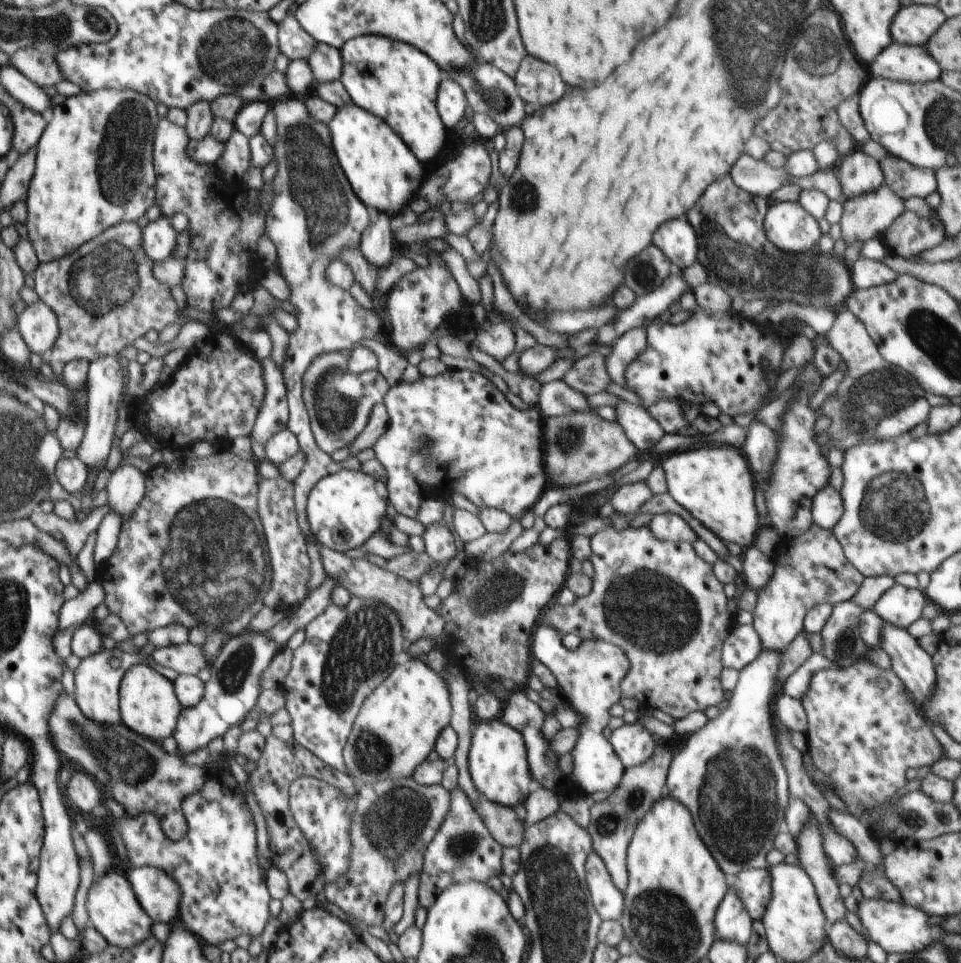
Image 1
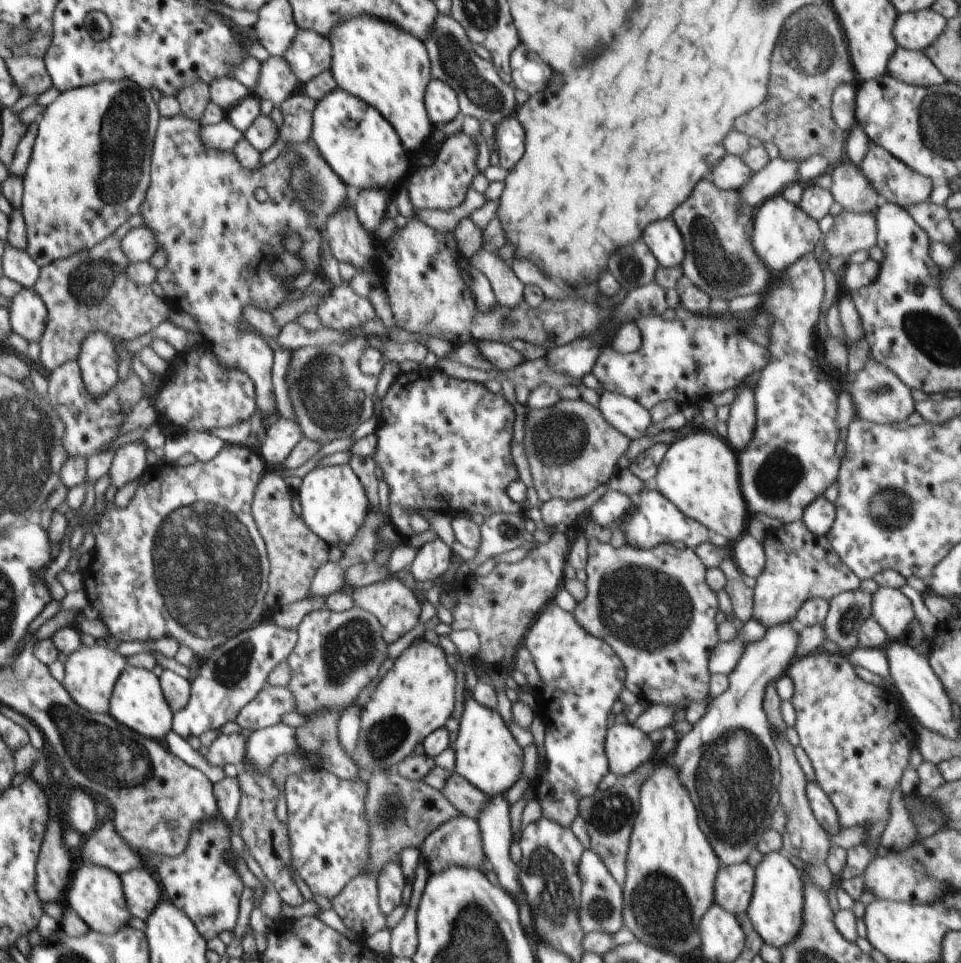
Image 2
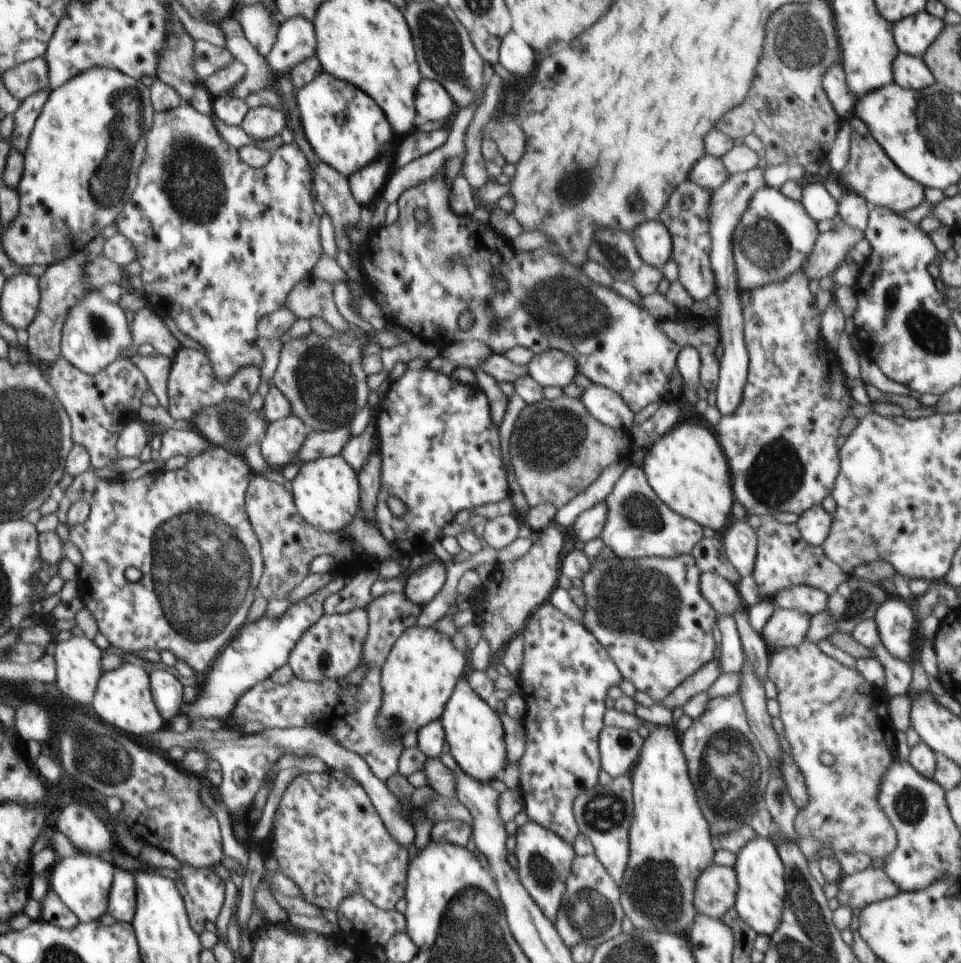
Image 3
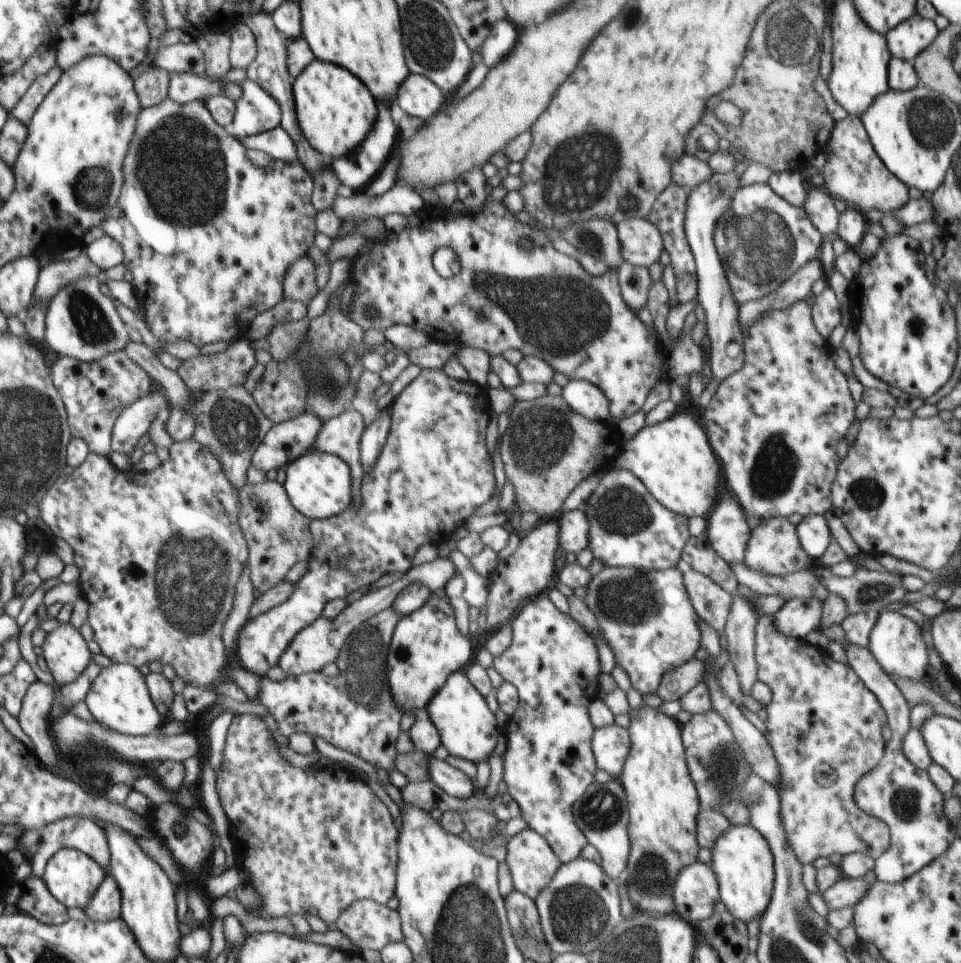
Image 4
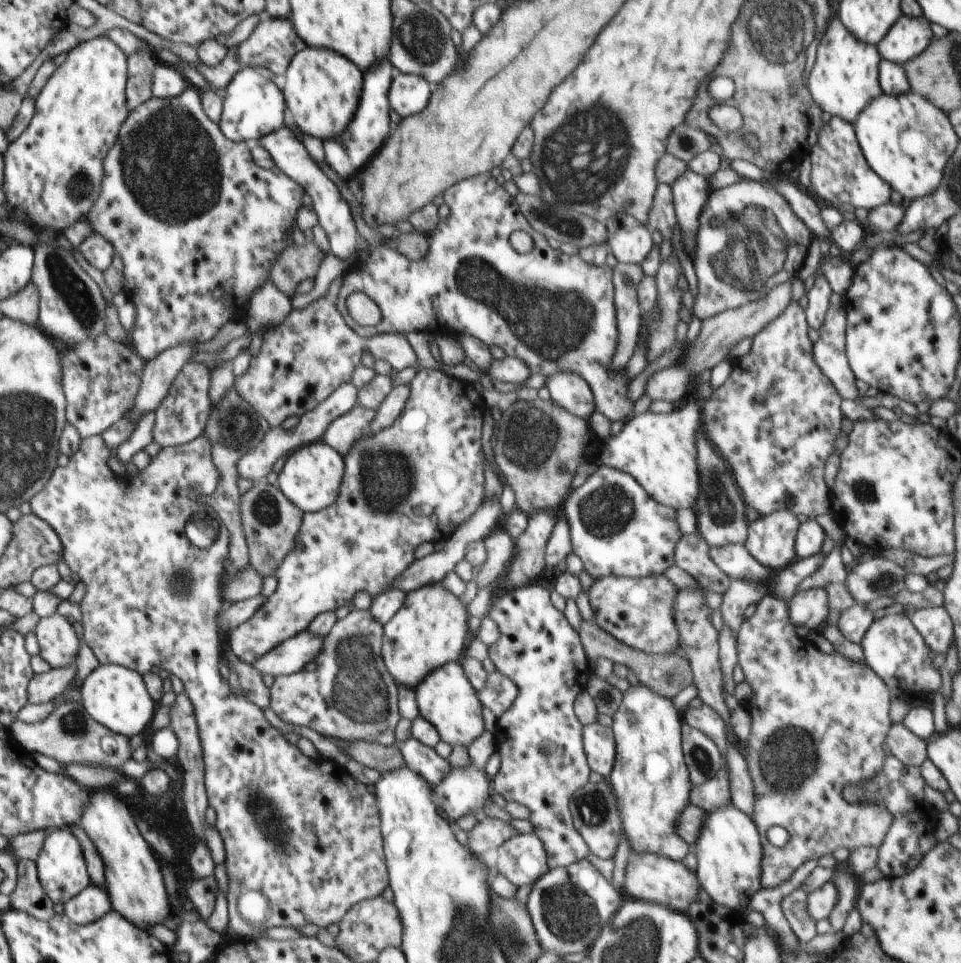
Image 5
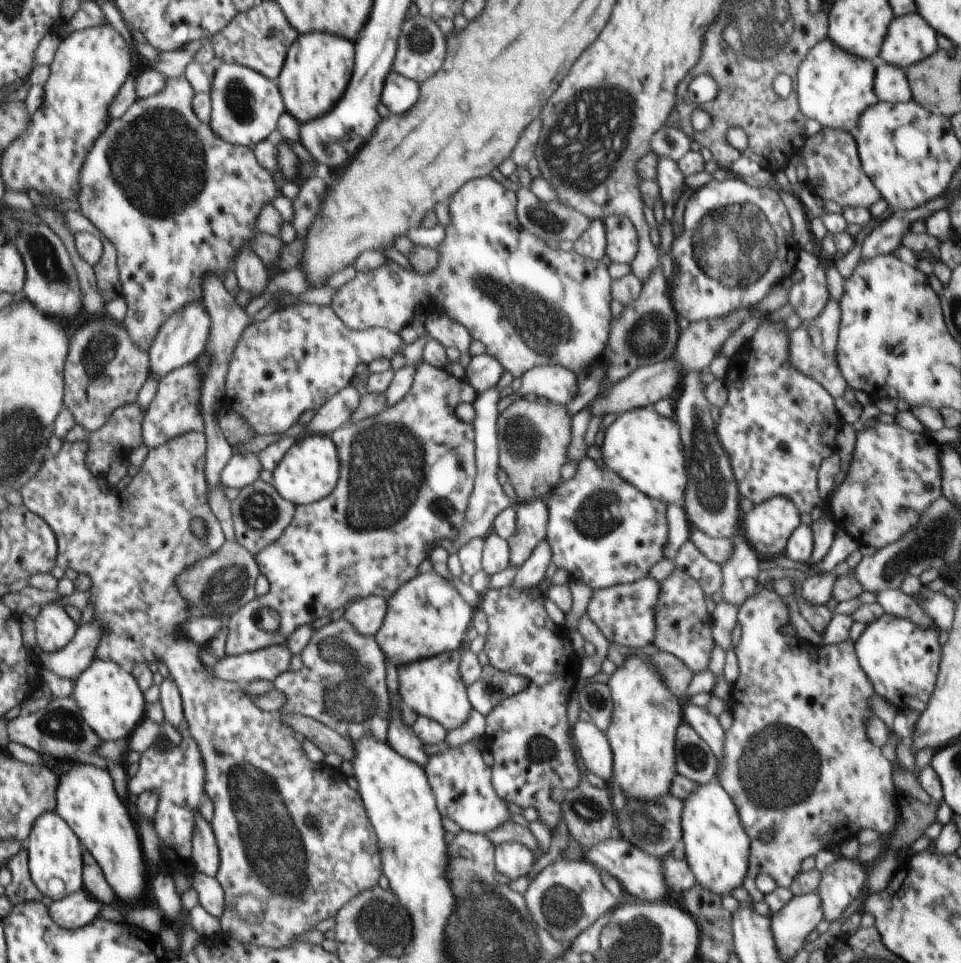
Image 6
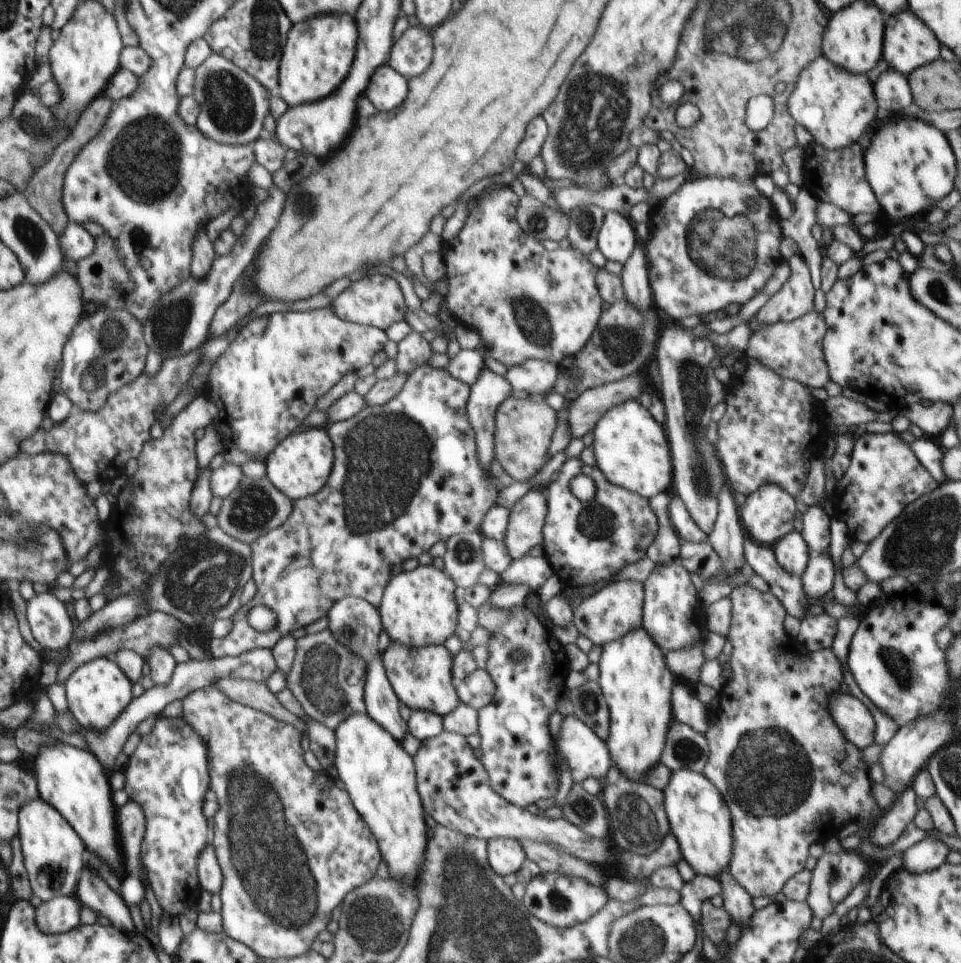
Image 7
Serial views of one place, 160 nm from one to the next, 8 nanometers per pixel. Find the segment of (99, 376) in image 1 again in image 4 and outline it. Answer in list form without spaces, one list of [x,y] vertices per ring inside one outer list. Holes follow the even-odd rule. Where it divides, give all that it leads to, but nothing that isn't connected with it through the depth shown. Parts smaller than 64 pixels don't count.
[[[86,277],[66,285],[50,300],[45,320],[45,342],[60,357],[91,363],[102,357],[124,351],[128,345],[128,332],[118,316],[114,302],[100,290],[97,277]]]

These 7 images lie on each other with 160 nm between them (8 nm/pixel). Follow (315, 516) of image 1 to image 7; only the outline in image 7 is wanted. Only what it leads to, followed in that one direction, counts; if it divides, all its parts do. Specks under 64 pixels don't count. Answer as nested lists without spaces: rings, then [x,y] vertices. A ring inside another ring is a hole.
[[[325,426],[308,428],[304,432],[298,430],[284,438],[265,460],[266,477],[292,502],[320,492],[326,485],[333,465],[333,445]]]

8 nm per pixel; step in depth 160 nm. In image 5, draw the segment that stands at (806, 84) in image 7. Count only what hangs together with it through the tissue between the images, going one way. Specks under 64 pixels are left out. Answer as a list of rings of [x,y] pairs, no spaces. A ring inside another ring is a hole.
[[[834,17],[818,44],[816,63],[806,91],[824,112],[853,123],[866,105],[883,93],[879,83],[882,59],[877,45],[859,41],[838,17]]]

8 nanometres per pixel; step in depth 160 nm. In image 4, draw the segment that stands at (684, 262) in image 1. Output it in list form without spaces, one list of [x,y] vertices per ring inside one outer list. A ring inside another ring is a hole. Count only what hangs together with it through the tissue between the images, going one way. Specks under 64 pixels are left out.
[[[630,217],[616,224],[623,259],[648,268],[660,260],[663,238],[659,228],[647,218]]]

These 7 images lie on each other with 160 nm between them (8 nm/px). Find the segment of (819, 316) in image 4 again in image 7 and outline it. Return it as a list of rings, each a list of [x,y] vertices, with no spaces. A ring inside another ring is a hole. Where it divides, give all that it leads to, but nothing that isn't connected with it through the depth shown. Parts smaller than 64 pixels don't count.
[[[794,255],[788,261],[791,276],[780,290],[754,315],[761,326],[773,325],[777,322],[788,322],[814,311],[814,292],[816,288],[811,279],[811,272],[801,255]]]

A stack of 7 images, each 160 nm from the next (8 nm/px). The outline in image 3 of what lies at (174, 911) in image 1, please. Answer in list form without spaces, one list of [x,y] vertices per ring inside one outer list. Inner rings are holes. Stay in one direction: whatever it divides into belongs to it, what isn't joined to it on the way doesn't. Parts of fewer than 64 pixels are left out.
[[[116,868],[112,892],[109,894],[109,909],[116,920],[131,923],[137,910],[137,880],[130,871]]]

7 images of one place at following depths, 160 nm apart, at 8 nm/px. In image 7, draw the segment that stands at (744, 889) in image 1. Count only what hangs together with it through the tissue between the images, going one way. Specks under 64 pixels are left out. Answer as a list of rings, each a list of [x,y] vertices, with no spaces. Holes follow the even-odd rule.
[[[443,731],[440,735],[422,740],[412,760],[422,810],[438,825],[464,834],[468,838],[480,838],[486,842],[496,838],[508,838],[550,844],[560,852],[592,862],[600,868],[605,866],[604,864],[615,863],[610,854],[608,838],[588,837],[564,817],[541,818],[536,814],[530,814],[526,808],[516,807],[496,794],[490,787],[484,766],[474,756],[473,749],[462,734]]]

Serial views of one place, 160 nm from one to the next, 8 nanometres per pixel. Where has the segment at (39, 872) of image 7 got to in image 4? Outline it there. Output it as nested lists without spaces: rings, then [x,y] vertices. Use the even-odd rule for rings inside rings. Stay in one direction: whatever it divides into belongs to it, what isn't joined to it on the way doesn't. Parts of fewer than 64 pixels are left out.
[[[63,848],[48,859],[42,879],[58,902],[67,908],[84,909],[92,901],[94,893],[100,888],[106,876],[108,876],[108,872],[105,867],[90,858],[90,855],[74,848]]]

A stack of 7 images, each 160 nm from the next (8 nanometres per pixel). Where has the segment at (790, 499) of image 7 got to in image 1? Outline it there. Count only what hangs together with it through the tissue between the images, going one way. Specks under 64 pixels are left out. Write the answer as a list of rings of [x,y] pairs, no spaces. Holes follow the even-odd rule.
[[[816,524],[793,539],[780,536],[771,560],[775,564],[774,574],[771,581],[758,591],[757,603],[752,610],[752,625],[764,651],[782,652],[804,632],[805,614],[811,608],[822,603],[835,605],[850,601],[865,579],[846,558],[833,529]]]

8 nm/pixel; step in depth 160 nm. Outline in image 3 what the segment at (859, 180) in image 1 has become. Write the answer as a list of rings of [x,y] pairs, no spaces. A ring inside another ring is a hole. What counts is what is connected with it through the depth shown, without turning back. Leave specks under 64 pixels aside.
[[[852,189],[843,191],[837,202],[837,213],[848,226],[864,232],[869,223],[870,204]]]

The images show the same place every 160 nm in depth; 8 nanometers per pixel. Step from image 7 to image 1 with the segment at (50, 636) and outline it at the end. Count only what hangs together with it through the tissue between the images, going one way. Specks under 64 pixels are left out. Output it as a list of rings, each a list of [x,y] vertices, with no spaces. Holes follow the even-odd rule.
[[[147,644],[139,654],[130,654],[120,649],[104,649],[97,655],[82,659],[75,674],[75,694],[77,705],[87,719],[95,723],[117,725],[122,724],[120,692],[121,682],[125,674],[138,663],[149,662],[154,646]]]

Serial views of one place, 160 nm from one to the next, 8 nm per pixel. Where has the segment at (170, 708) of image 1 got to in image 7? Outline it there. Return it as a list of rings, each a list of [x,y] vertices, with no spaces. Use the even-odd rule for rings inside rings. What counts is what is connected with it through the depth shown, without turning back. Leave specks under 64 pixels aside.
[[[96,658],[74,670],[65,682],[66,705],[84,728],[105,730],[114,725],[132,700],[132,682],[114,659]]]

